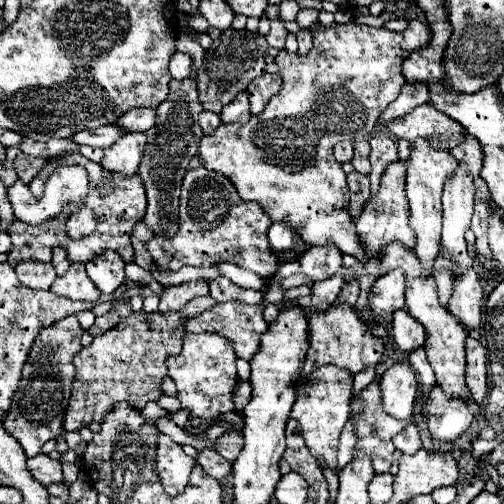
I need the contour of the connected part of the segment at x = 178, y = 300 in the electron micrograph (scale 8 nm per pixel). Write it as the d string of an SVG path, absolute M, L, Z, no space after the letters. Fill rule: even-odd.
M185 282L185 284L177 284L177 286L167 286L165 292L161 294L159 312L161 314L179 312L183 308L183 304L187 304L189 300L199 296L208 296L207 288L209 288L207 282Z

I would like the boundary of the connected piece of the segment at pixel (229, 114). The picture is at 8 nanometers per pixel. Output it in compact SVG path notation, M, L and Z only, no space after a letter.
M241 92L239 96L235 96L235 100L231 104L227 104L221 112L219 112L219 118L223 124L227 122L237 122L237 124L245 124L249 120L251 112L249 112L249 100L247 100L247 94Z

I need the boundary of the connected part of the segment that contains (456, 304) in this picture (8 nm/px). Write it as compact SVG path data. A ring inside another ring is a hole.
M475 270L455 272L455 288L449 300L449 312L465 328L477 330L481 326L481 316L483 316L481 302L483 302L483 290Z

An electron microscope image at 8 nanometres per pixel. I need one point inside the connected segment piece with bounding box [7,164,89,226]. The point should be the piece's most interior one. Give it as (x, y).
(67, 185)

